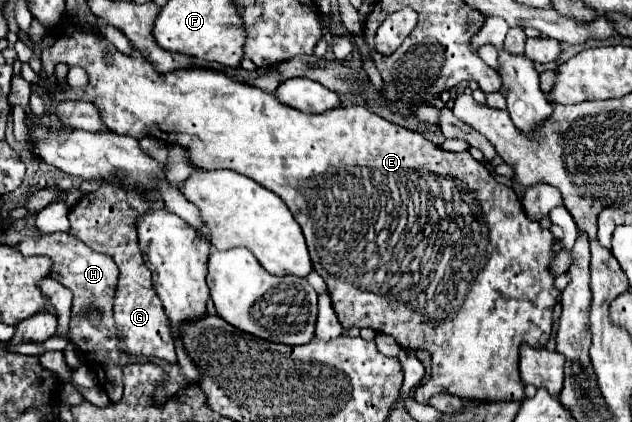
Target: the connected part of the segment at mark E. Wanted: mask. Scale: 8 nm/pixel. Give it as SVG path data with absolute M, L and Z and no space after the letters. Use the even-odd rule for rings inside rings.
M62 16L62 20L52 28L54 32L54 44L42 48L42 62L46 78L54 74L56 64L68 64L68 66L82 66L88 74L88 84L82 88L62 88L62 86L50 86L46 92L54 100L86 100L92 104L98 104L98 112L102 112L102 122L106 122L106 128L116 134L130 134L136 140L142 140L144 136L158 138L166 142L168 146L176 144L186 150L186 158L192 166L202 170L218 170L228 168L238 174L244 174L258 182L260 186L268 188L276 196L280 196L290 212L294 214L296 222L300 224L314 270L324 278L328 290L332 292L332 304L338 314L338 320L342 328L372 328L374 332L392 336L400 348L404 350L428 350L432 356L432 378L430 382L422 384L414 392L414 400L426 404L434 394L454 394L462 396L466 400L474 402L498 402L498 400L524 400L524 384L518 374L518 350L522 344L528 344L532 348L544 348L548 344L550 332L552 332L552 312L560 298L560 290L554 286L554 276L550 274L550 264L554 258L554 236L550 230L542 228L538 222L532 222L526 218L524 208L516 196L516 192L500 182L494 180L490 170L476 162L470 152L444 152L442 148L434 146L430 140L426 140L422 134L406 130L402 126L396 126L374 112L366 110L364 106L350 106L350 108L334 108L324 114L304 114L296 108L288 108L274 100L272 94L238 82L224 72L194 66L194 68L178 68L178 72L168 72L166 76L160 76L154 66L132 46L132 54L120 52L112 42L100 38L94 32L86 32L84 28L78 28L74 32L66 32L68 16Z

